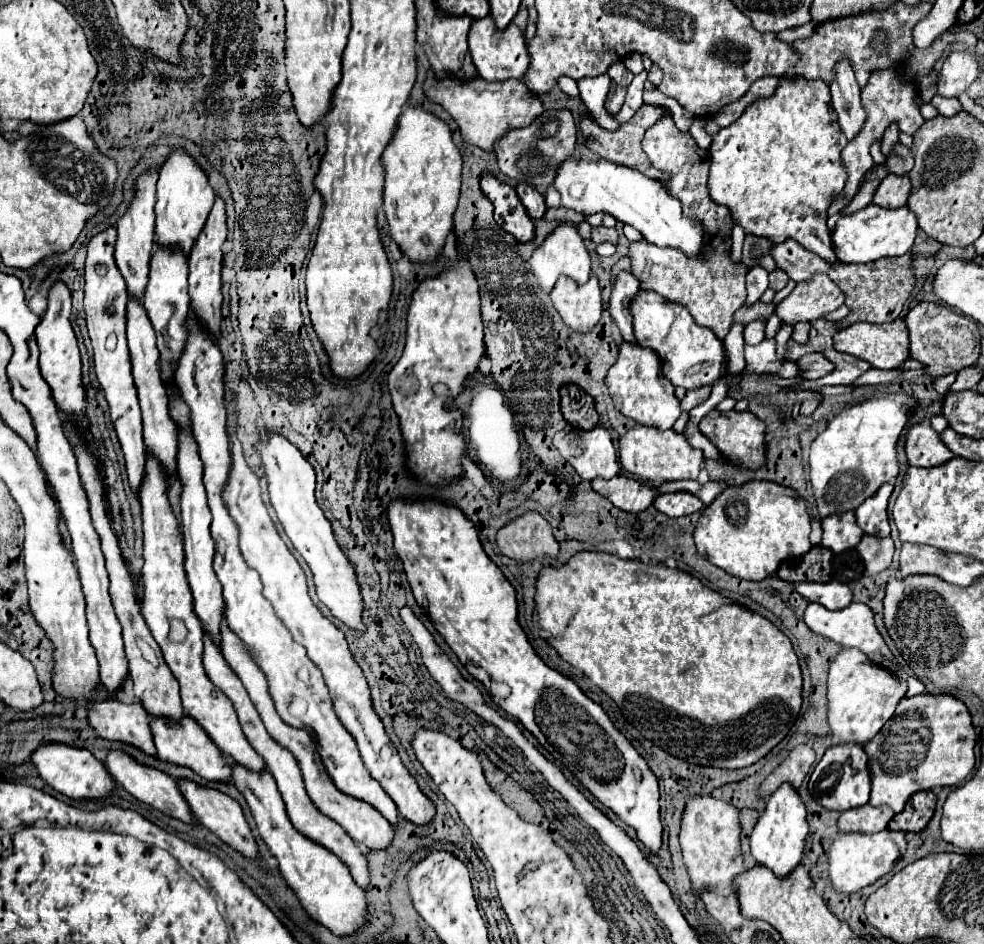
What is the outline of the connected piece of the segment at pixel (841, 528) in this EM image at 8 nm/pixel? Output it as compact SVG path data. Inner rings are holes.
M847 511L841 515L829 515L823 519L823 541L821 545L831 549L833 553L841 553L853 549L863 537L863 531L855 523L855 511Z

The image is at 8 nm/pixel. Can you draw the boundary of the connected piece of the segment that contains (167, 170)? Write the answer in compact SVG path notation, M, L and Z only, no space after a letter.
M175 147L167 155L159 181L157 181L157 203L155 203L155 239L161 245L179 245L181 251L187 255L191 251L191 245L195 243L197 235L201 233L207 215L213 207L215 201L215 191L209 185L209 177L203 167L197 165L193 155L183 149Z

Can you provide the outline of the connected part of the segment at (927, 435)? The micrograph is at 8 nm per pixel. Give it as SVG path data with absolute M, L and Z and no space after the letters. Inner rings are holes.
M925 419L907 431L905 455L907 461L915 467L935 467L953 457L953 453L941 443L931 423Z

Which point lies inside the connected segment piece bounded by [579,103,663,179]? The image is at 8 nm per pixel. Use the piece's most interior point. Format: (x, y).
(623, 146)

